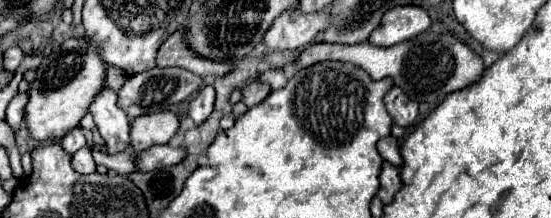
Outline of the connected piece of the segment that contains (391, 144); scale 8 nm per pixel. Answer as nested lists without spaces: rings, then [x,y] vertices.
[[[385,136],[383,140],[379,140],[377,144],[377,150],[381,154],[383,160],[391,162],[393,166],[401,166],[401,154],[399,154],[399,146],[397,146],[397,140],[393,136]]]

